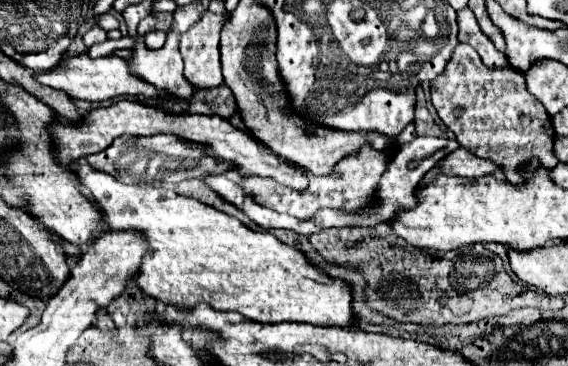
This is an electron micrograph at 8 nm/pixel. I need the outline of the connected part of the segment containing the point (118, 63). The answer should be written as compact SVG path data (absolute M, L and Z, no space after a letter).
M82 53L78 57L62 59L58 63L58 67L52 71L34 73L34 79L48 85L48 87L64 91L72 99L84 99L84 101L98 101L100 103L100 101L108 101L114 97L136 97L136 95L142 95L144 99L154 97L154 87L146 87L146 83L138 83L138 79L134 79L134 75L128 73L126 61L116 55L92 59L86 53Z

